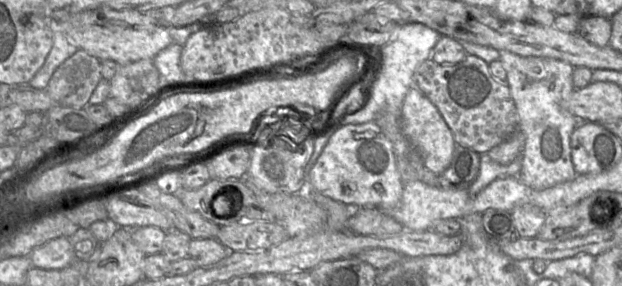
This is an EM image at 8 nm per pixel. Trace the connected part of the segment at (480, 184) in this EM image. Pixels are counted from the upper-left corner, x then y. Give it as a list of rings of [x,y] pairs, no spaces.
[[[488,153],[479,154],[480,168],[476,179],[471,183],[468,192],[471,195],[477,195],[491,182],[499,178],[518,176],[522,165],[522,154],[515,158],[508,165],[501,165],[494,162]]]

